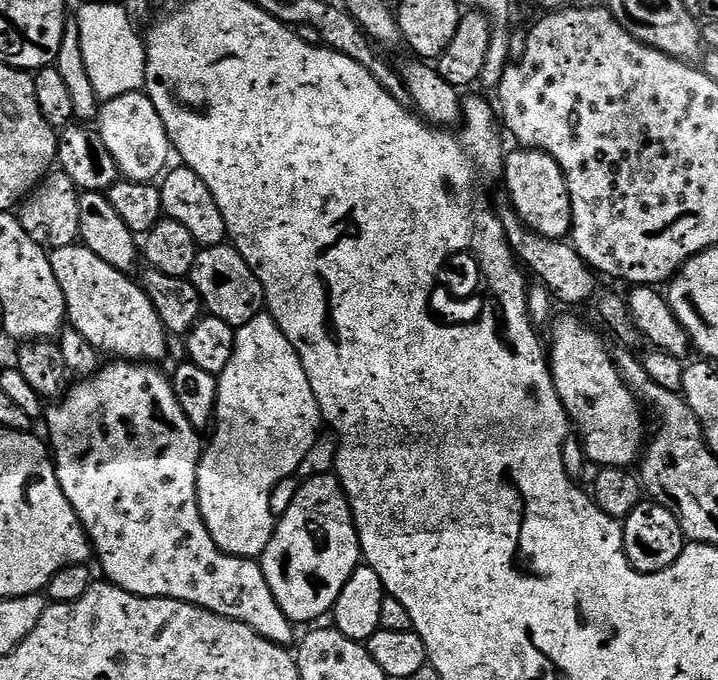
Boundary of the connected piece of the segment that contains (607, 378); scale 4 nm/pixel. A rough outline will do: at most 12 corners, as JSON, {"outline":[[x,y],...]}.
{"outline":[[551,325],[552,381],[585,457],[635,465],[645,409],[603,338]]}

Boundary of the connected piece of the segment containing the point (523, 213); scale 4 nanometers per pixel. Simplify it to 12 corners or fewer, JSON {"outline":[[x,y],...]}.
{"outline":[[509,151],[502,184],[530,230],[572,230],[564,171],[545,152]]}

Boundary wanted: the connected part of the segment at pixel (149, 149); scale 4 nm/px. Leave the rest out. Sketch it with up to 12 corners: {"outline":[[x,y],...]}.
{"outline":[[143,91],[103,101],[98,131],[123,179],[152,182],[172,142]]}

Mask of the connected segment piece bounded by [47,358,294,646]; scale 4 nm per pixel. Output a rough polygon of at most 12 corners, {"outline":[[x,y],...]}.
{"outline":[[116,358],[49,407],[107,583],[281,646],[259,563],[198,502],[171,379]]}

